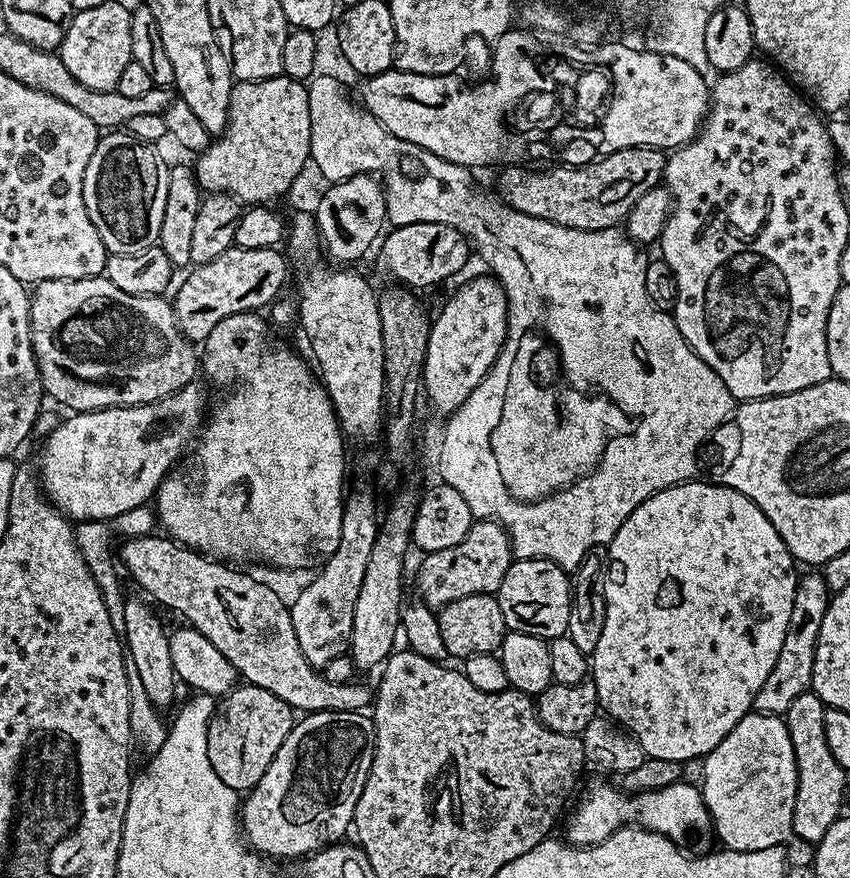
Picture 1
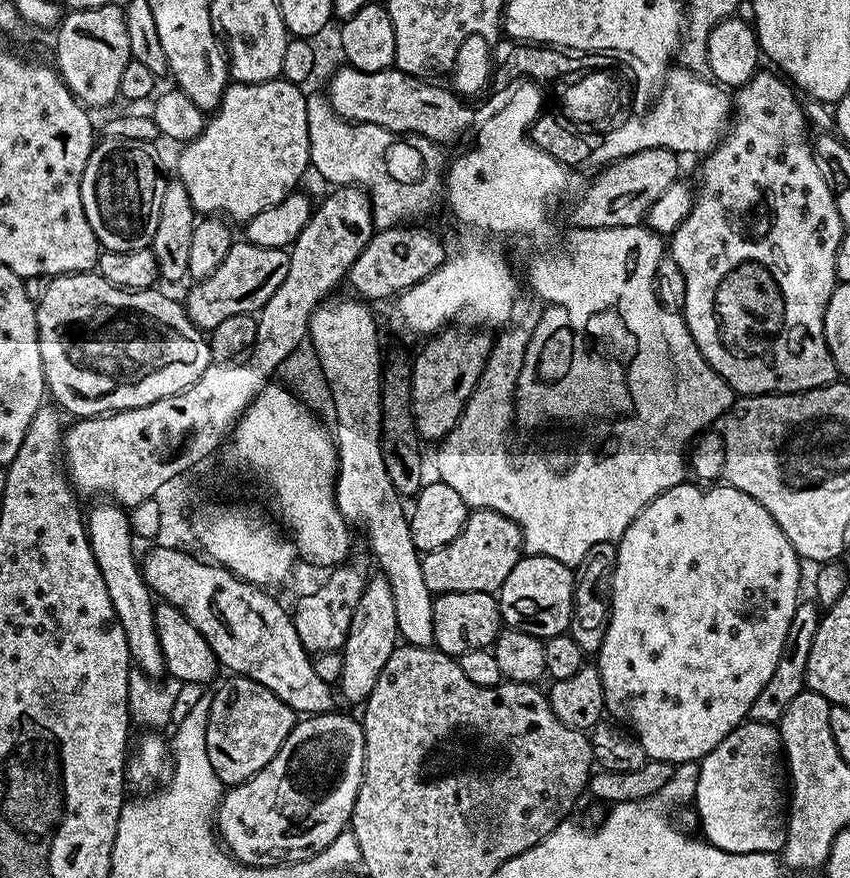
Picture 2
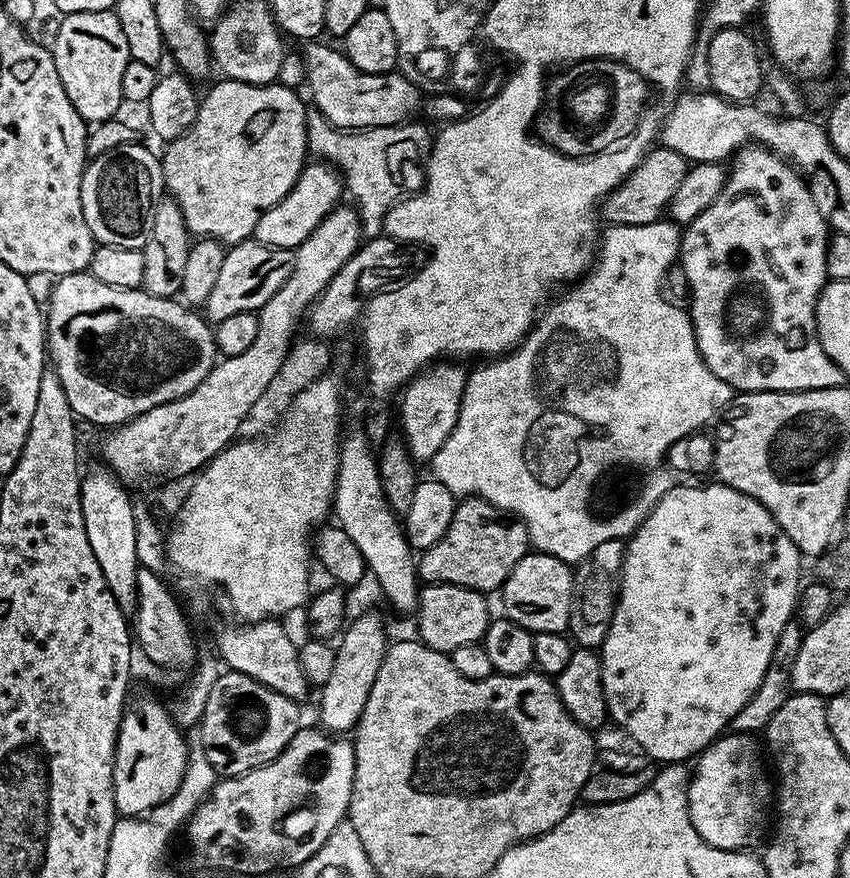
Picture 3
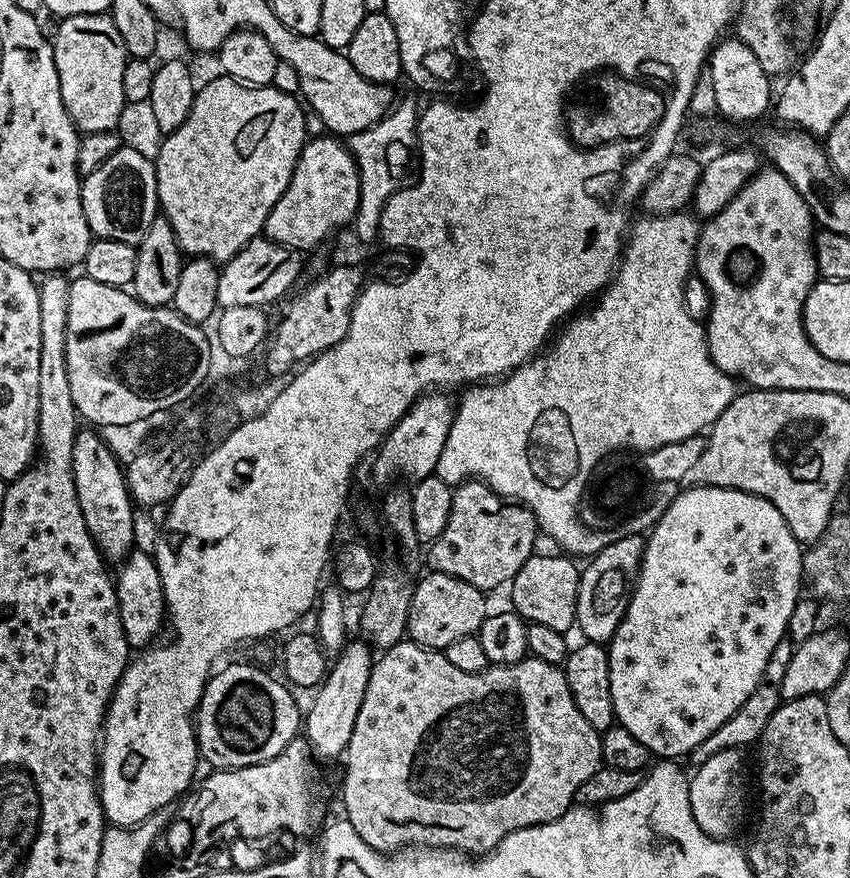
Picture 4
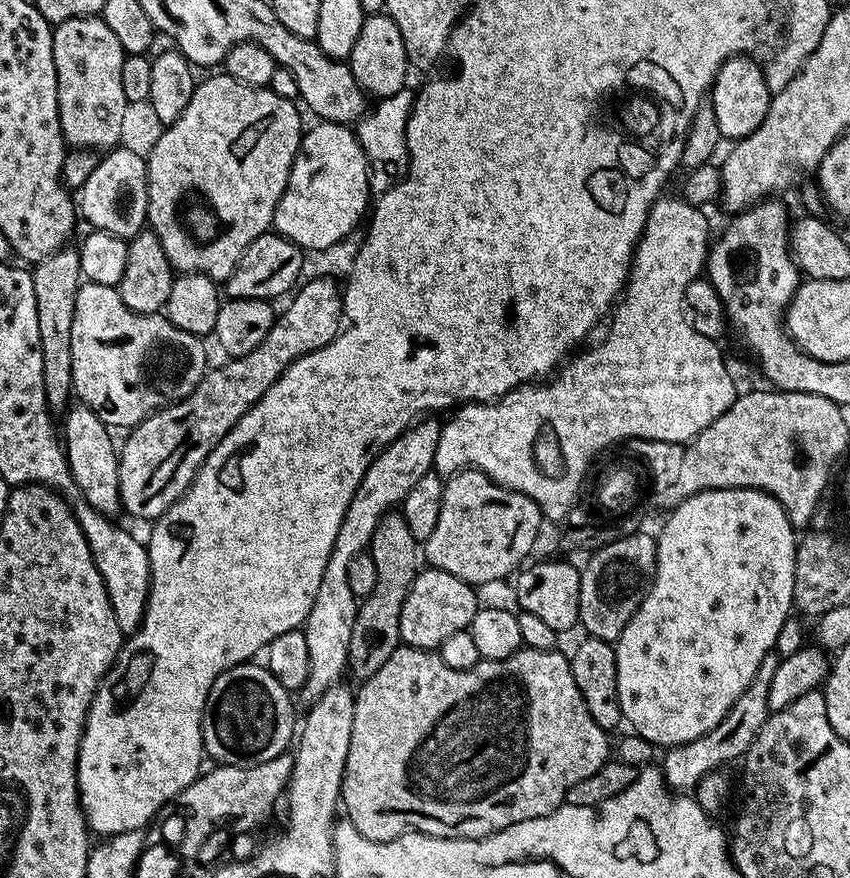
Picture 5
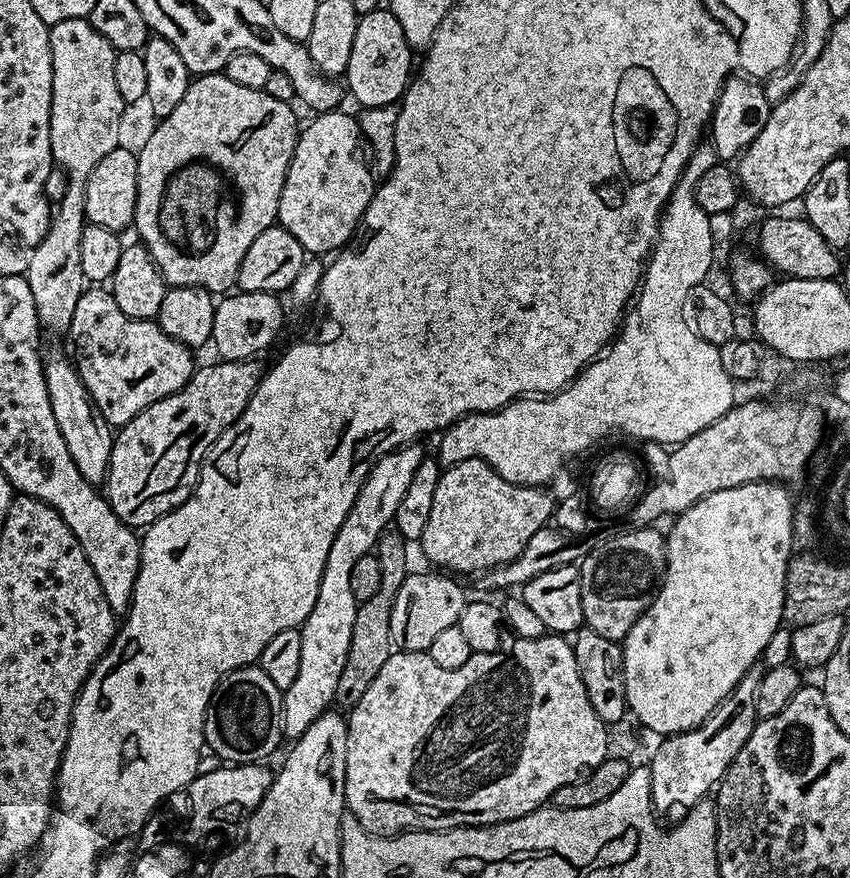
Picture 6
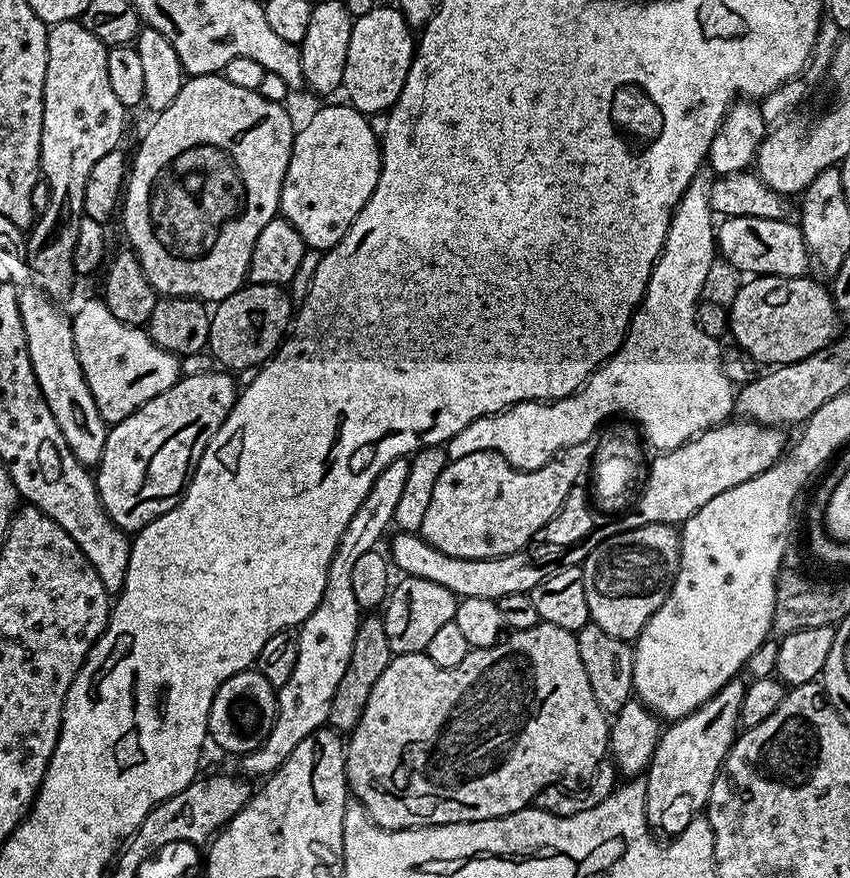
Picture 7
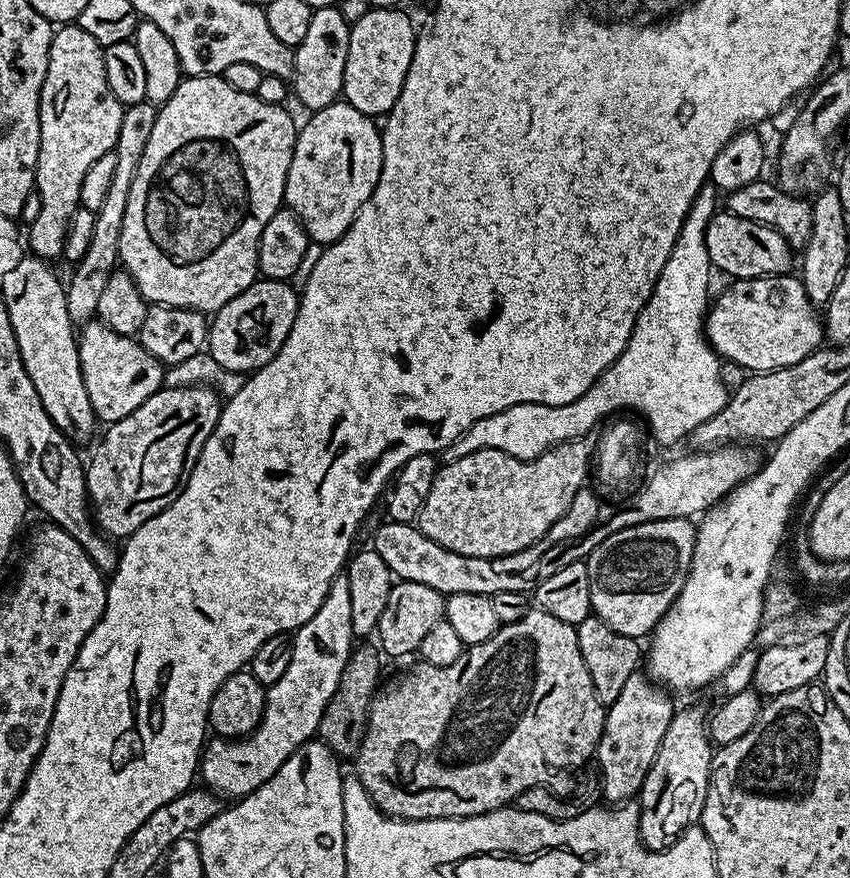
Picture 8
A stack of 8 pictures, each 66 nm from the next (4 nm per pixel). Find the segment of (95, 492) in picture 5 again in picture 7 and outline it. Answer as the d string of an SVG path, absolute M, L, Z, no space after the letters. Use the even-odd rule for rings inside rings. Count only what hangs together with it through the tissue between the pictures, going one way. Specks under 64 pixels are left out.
M35 286L21 287L18 295L26 346L30 350L30 366L34 366L34 378L42 390L42 398L46 398L46 406L50 406L50 414L54 414L54 422L58 422L58 430L62 430L62 438L66 438L74 458L86 466L95 466L100 463L102 450L106 450L110 425L102 418L94 394L90 394L90 386L82 374L74 346L72 321L67 315L64 317L49 296Z

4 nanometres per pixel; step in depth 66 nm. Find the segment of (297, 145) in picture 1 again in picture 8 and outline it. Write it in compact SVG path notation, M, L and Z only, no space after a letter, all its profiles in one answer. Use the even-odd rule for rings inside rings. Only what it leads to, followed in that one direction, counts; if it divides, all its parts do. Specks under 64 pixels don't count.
M220 74L181 79L178 90L170 94L167 102L159 105L150 142L146 142L146 150L142 150L142 162L138 162L136 177L130 186L130 202L126 202L126 218L122 218L118 257L123 271L128 273L129 280L136 285L137 292L149 305L165 304L171 308L189 308L195 312L214 314L226 306L226 302L238 298L242 290L246 290L258 279L258 242L262 238L262 230L266 230L266 222L270 222L270 218L274 218L276 211L284 204L286 174L290 170L290 158L296 145L298 124L292 121L286 109L279 104L262 102L255 92L234 90L234 86L230 86L230 82L226 82Z

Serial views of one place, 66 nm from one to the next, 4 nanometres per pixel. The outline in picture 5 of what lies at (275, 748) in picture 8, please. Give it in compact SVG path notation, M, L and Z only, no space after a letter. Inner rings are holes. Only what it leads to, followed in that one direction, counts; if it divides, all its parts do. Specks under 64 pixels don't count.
M424 418L407 428L394 442L390 442L374 458L374 462L364 471L362 482L358 482L358 490L354 498L350 498L350 506L346 506L346 514L342 518L342 526L338 526L338 538L334 538L334 546L330 550L330 558L326 562L326 574L322 574L322 586L318 586L318 594L314 597L314 606L308 619L302 625L306 634L306 646L310 646L310 674L306 678L298 696L305 702L319 698L328 688L341 683L348 667L348 647L350 646L350 630L354 630L354 618L358 597L350 590L350 562L367 549L374 534L374 526L382 517L397 506L403 505L406 494L434 468L434 450L438 450L441 421L436 418Z

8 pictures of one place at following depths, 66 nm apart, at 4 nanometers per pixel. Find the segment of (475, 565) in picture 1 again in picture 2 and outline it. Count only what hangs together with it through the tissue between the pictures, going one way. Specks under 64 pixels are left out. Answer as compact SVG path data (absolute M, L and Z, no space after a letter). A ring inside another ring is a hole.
M477 508L469 511L454 542L433 552L423 553L420 562L422 578L434 594L475 592L481 586L491 586L498 590L502 582L506 582L510 570L514 570L514 566L520 561L523 547L524 539L520 527L513 520L489 508Z

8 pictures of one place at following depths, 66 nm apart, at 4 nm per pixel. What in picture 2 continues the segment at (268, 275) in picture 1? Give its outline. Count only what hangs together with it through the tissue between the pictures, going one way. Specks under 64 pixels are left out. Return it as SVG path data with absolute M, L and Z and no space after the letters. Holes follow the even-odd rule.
M247 242L233 243L230 254L210 274L210 278L193 283L188 292L188 300L183 301L184 311L188 313L190 322L201 330L218 327L226 318L247 316L259 313L260 307L282 286L286 279L286 270L290 270L288 252L282 248L254 246Z

